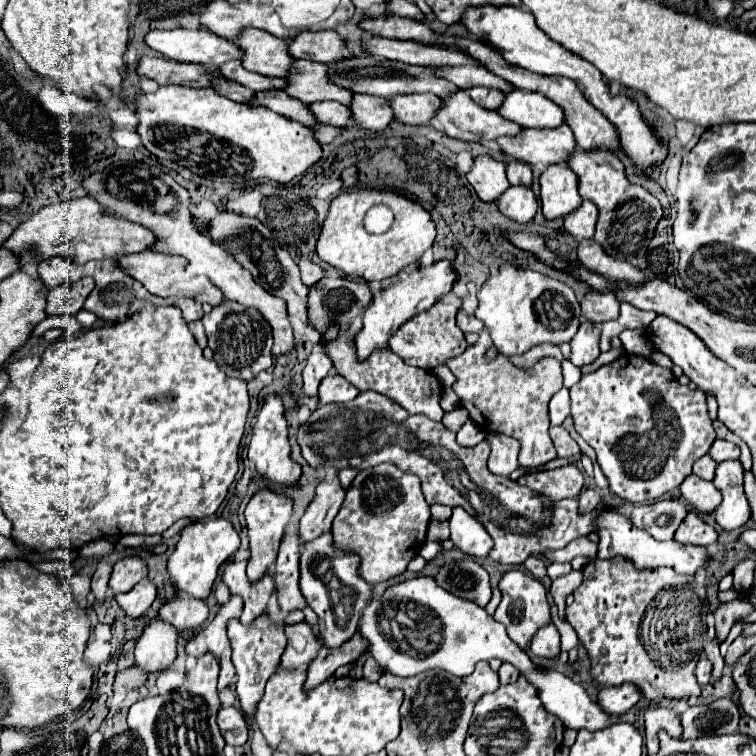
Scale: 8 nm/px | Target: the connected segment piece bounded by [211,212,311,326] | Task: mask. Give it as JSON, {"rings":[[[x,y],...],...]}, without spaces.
{"rings":[[[223,212],[217,218],[211,220],[211,236],[215,240],[223,240],[225,248],[231,248],[231,256],[243,264],[253,276],[259,286],[263,286],[267,292],[273,296],[279,296],[287,302],[287,312],[289,316],[299,316],[299,320],[305,326],[311,326],[309,316],[307,316],[307,296],[309,296],[309,286],[301,282],[301,272],[291,254],[275,240],[271,230],[263,226],[257,218],[243,218],[233,212]]]}

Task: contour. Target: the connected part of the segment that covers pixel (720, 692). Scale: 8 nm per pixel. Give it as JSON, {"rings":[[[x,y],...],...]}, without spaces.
{"rings":[[[725,672],[719,680],[709,682],[709,684],[703,688],[701,696],[691,696],[687,702],[689,702],[689,706],[695,706],[695,704],[707,704],[707,702],[713,702],[713,700],[717,700],[717,698],[731,696],[733,692],[735,692],[735,682],[733,682],[731,674]]]}

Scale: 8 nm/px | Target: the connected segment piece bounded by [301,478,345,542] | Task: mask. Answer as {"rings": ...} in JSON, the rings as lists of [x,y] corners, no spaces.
{"rings":[[[339,478],[333,482],[321,482],[315,490],[315,498],[307,506],[301,518],[301,540],[313,540],[315,536],[329,532],[331,522],[339,512],[339,506],[345,498],[345,490],[341,488]]]}

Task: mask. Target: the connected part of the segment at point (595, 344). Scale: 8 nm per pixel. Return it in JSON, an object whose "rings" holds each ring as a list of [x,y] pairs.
{"rings":[[[583,322],[571,340],[571,362],[575,366],[591,364],[599,356],[599,328],[593,322]]]}

